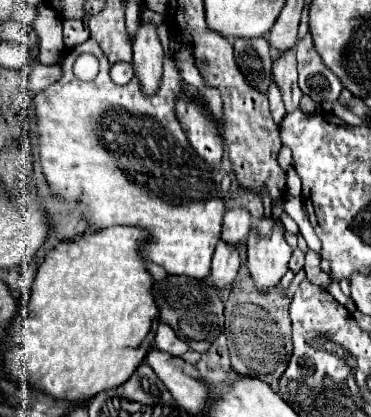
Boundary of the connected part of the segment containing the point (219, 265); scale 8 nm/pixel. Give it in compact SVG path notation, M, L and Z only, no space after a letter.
M218 242L214 258L212 258L212 278L214 286L220 290L234 282L236 274L240 270L240 252L238 248L232 248L232 244Z

